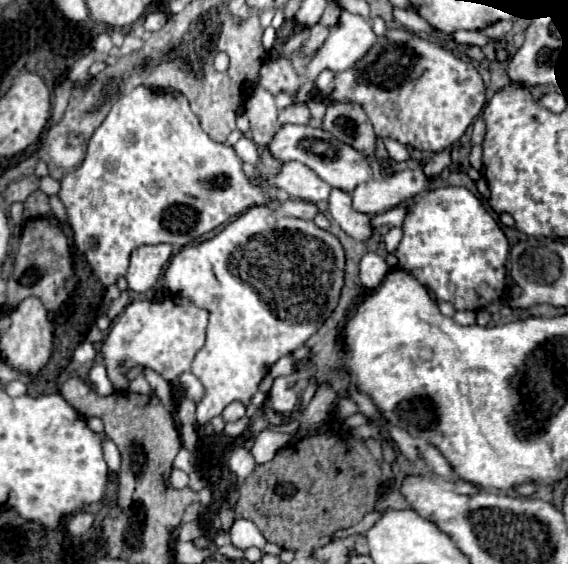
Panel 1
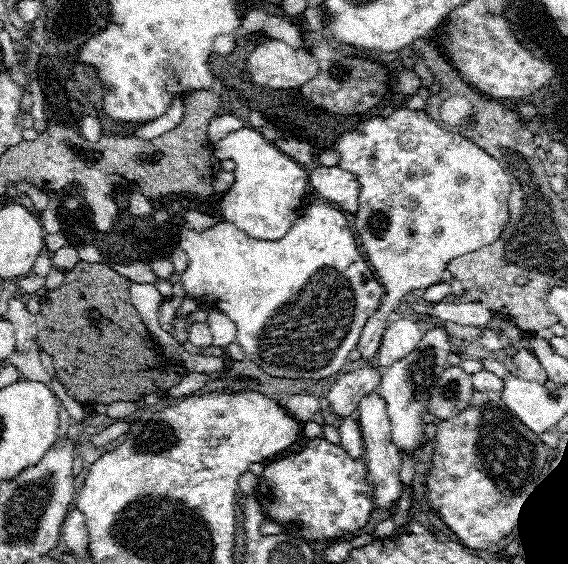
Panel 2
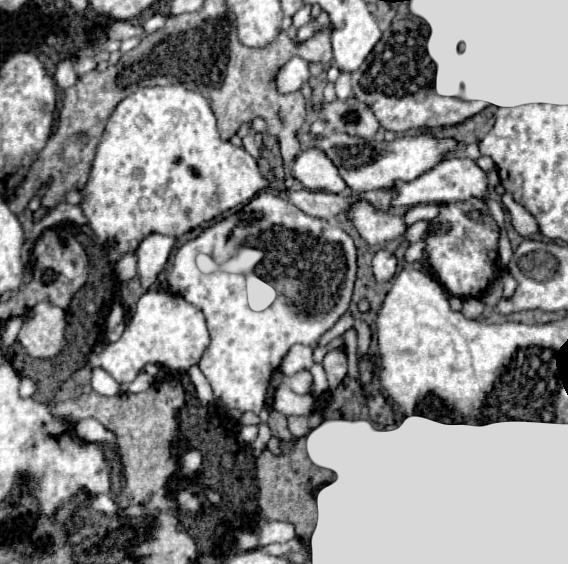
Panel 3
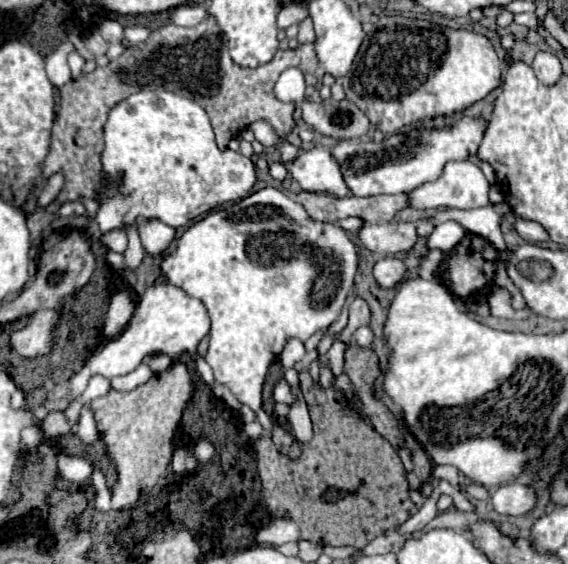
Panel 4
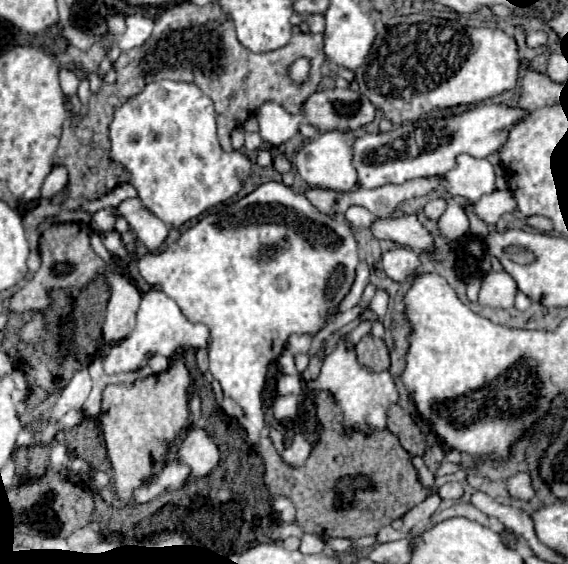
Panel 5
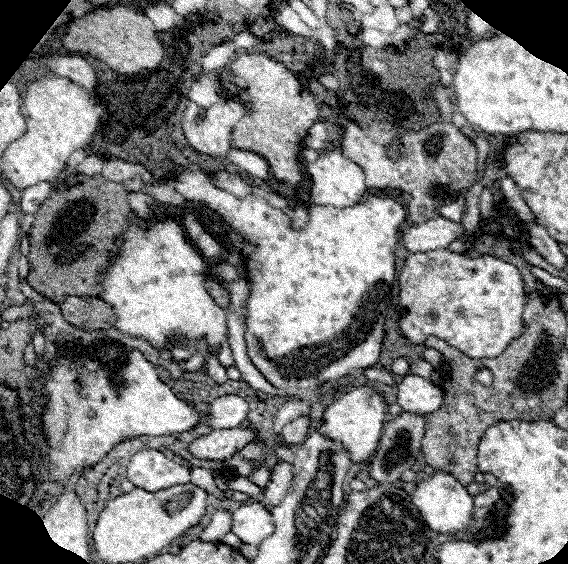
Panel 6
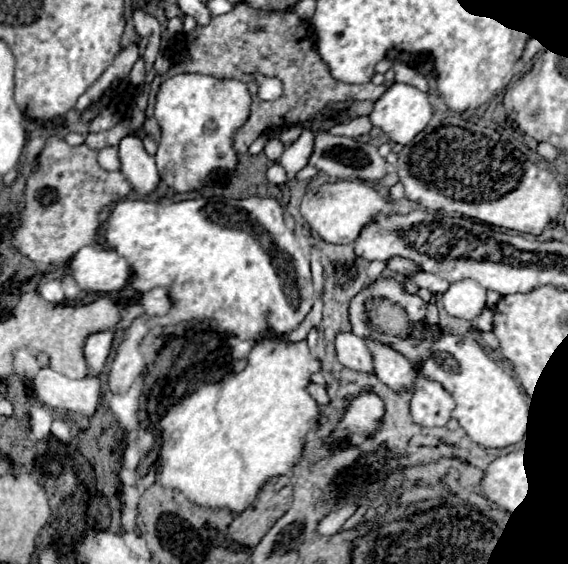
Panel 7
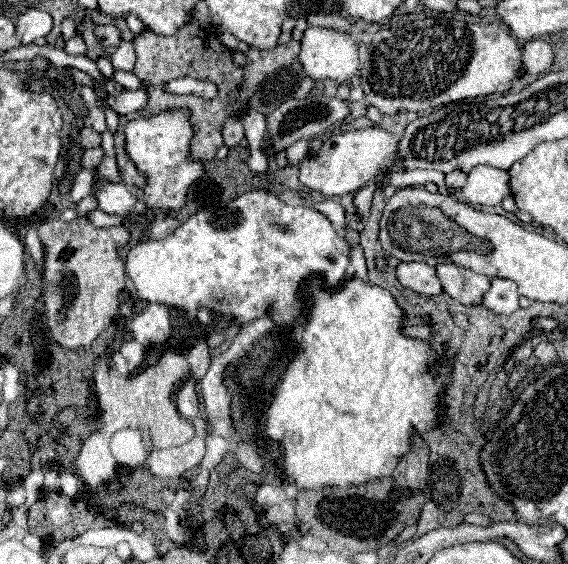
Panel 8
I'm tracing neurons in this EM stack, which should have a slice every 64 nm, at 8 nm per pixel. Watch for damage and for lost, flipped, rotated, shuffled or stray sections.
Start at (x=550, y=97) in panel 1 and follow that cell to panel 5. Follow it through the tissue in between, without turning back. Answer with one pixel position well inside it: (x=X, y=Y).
(x=559, y=66)

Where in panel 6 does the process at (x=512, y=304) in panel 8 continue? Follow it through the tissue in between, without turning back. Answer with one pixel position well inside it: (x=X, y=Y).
(x=151, y=470)

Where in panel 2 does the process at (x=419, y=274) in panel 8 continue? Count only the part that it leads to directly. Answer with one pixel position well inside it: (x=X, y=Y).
(x=303, y=406)

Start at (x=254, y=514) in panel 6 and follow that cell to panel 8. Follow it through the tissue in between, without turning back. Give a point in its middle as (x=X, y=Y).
(x=487, y=186)

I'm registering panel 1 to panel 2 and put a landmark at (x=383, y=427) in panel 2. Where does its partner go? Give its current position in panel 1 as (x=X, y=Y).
(x=387, y=186)

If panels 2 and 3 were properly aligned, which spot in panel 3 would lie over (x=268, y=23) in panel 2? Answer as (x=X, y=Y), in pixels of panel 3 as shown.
(x=5, y=347)

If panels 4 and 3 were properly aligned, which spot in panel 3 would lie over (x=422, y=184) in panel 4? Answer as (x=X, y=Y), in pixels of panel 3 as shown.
(x=424, y=179)

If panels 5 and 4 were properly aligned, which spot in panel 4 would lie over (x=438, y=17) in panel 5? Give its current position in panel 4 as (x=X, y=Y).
(x=422, y=17)

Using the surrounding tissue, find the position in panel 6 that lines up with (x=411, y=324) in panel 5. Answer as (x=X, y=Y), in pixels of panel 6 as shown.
(x=178, y=381)

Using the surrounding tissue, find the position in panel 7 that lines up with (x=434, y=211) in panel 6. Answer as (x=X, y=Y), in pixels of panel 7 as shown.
(x=114, y=177)

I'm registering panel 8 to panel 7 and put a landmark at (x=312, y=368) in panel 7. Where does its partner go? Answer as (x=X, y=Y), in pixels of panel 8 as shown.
(x=378, y=308)

